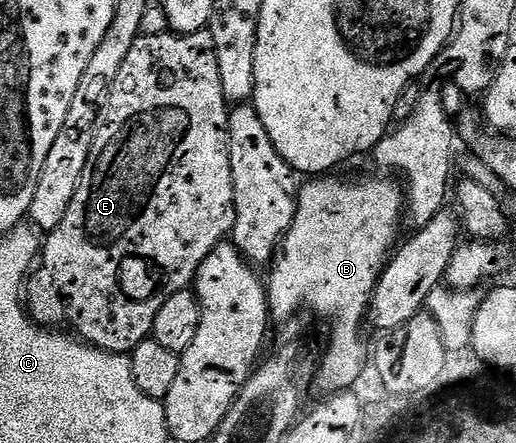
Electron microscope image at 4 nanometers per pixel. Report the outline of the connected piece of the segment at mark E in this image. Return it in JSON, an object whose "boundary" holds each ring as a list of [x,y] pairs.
{"boundary":[[[210,29],[198,30],[192,34],[140,34],[133,48],[129,48],[129,56],[125,56],[125,64],[121,64],[117,80],[113,80],[113,92],[109,92],[109,104],[103,116],[103,125],[93,140],[93,148],[85,164],[81,184],[77,184],[77,196],[73,196],[73,204],[69,204],[65,220],[61,220],[61,224],[57,224],[57,228],[53,228],[46,235],[37,265],[25,283],[25,309],[36,326],[66,328],[80,342],[86,342],[87,345],[107,354],[130,355],[131,351],[137,348],[137,344],[151,337],[153,320],[157,320],[157,312],[161,312],[165,300],[169,300],[169,296],[177,292],[188,289],[194,283],[195,273],[201,268],[205,256],[209,256],[213,248],[224,245],[226,238],[223,237],[226,234],[228,237],[235,229],[233,168],[227,143],[228,113],[229,103],[221,88],[221,68],[217,68],[217,52]]]}

